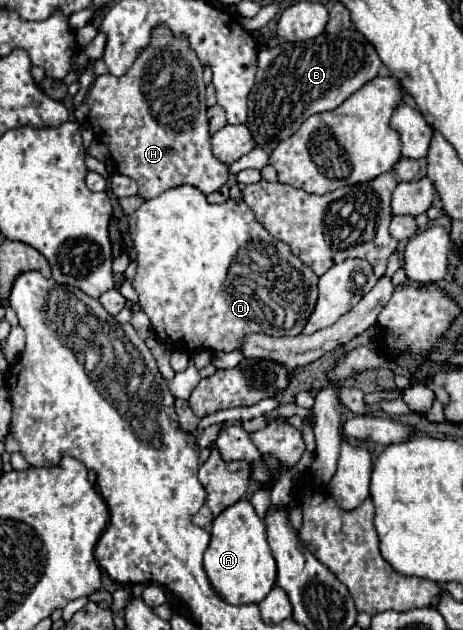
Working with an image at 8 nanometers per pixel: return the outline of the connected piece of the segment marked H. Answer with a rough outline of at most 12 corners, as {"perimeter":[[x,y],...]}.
{"perimeter":[[157,27],[87,93],[95,139],[141,199],[229,167],[211,153],[201,63]]}

